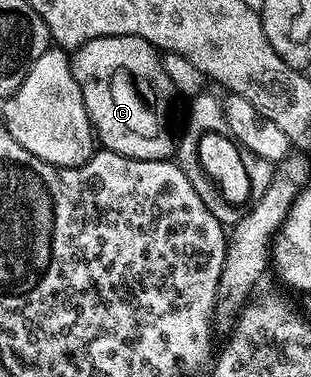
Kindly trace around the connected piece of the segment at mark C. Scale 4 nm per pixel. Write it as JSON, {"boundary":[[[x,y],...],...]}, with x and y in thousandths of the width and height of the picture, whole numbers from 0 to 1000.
{"boundary":[[[325,95],[305,106],[286,106],[235,141],[232,167],[238,175],[238,204],[251,212],[270,249],[270,276],[289,305],[289,318],[302,329],[302,345],[325,390],[344,403],[383,403],[389,414],[437,419],[441,424],[547,424],[566,403],[566,361],[547,353],[547,255],[553,236],[540,196],[527,196],[521,149],[505,127],[486,122],[463,101],[434,95]]]}

